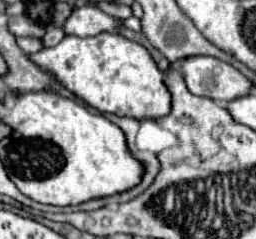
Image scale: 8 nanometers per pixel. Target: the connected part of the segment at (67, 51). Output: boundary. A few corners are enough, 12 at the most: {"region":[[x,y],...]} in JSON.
{"region":[[120,33],[66,35],[30,59],[90,107],[158,119],[170,93]]}

